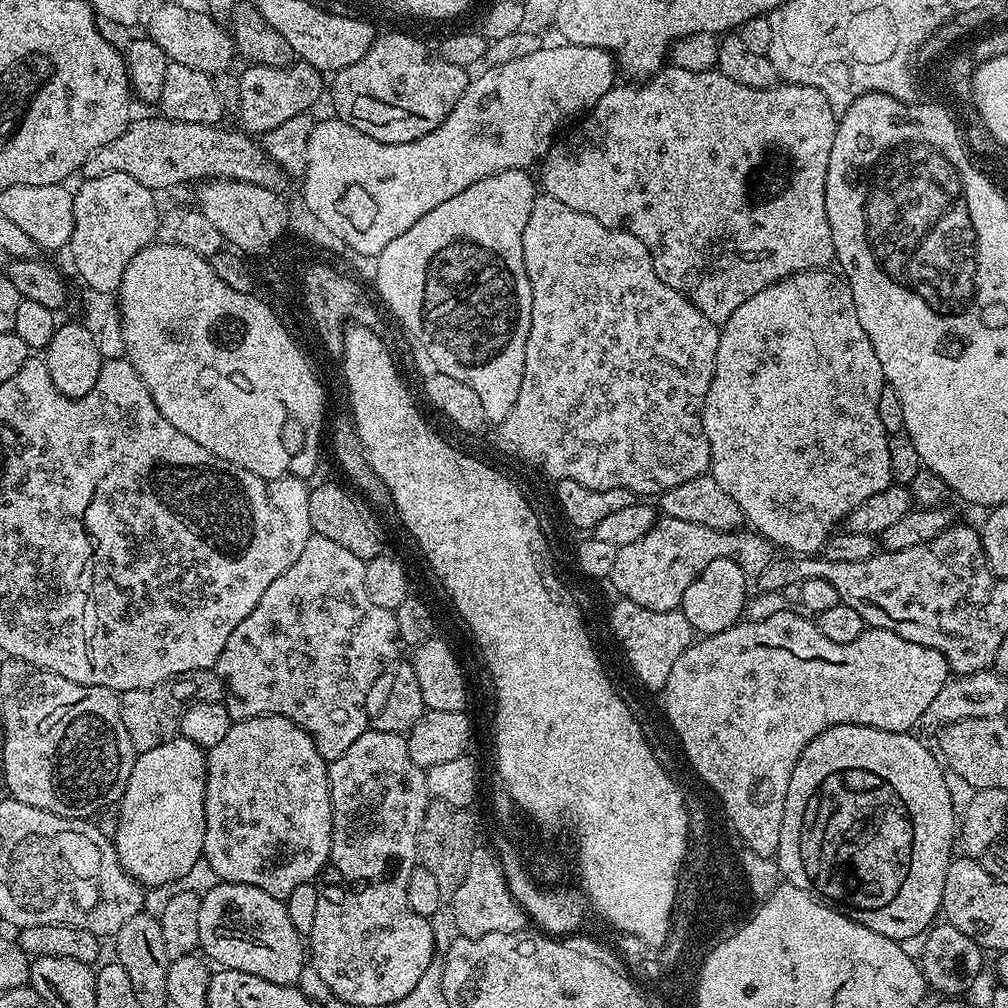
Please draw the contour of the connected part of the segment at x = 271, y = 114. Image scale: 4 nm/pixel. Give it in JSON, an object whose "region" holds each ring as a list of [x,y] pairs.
{"region":[[[294,62],[288,68],[275,68],[274,66],[262,66],[253,64],[245,67],[245,72],[239,73],[240,77],[240,110],[238,119],[239,127],[253,138],[263,137],[264,133],[274,130],[274,126],[282,126],[290,118],[298,118],[303,112],[311,113],[312,107],[320,100],[320,95],[325,95],[325,77],[314,66],[303,62]]]}

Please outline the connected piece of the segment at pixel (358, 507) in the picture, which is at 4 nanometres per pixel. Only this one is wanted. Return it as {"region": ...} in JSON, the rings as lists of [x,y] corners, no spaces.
{"region":[[[320,484],[308,493],[310,502],[310,522],[315,535],[338,542],[354,558],[365,562],[385,555],[384,532],[380,529],[381,517],[369,507],[368,501],[361,498],[351,487],[340,484]]]}

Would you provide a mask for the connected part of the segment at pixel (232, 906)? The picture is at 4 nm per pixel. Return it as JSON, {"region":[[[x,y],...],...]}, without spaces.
{"region":[[[221,882],[203,893],[198,910],[198,938],[199,951],[212,964],[254,974],[266,978],[266,982],[295,985],[306,966],[306,944],[300,941],[302,934],[294,922],[290,922],[287,903],[254,886]]]}

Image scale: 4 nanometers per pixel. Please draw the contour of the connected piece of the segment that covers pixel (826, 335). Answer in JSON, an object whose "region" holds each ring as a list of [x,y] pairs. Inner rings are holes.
{"region":[[[811,268],[809,272],[782,278],[766,286],[766,290],[758,290],[754,298],[746,298],[746,302],[742,302],[742,306],[738,306],[738,310],[734,310],[720,328],[714,378],[704,399],[704,433],[712,451],[711,476],[722,490],[726,490],[726,494],[730,494],[730,498],[734,498],[734,502],[738,502],[747,523],[755,531],[777,549],[784,548],[780,550],[801,556],[819,553],[854,506],[862,506],[866,498],[878,494],[878,490],[886,490],[893,483],[888,445],[890,433],[882,426],[882,418],[878,418],[878,394],[882,394],[886,386],[882,362],[878,362],[878,354],[874,354],[874,346],[866,330],[862,330],[862,322],[858,322],[858,310],[854,310],[854,294],[848,281],[843,275],[833,272],[828,268]]]}

